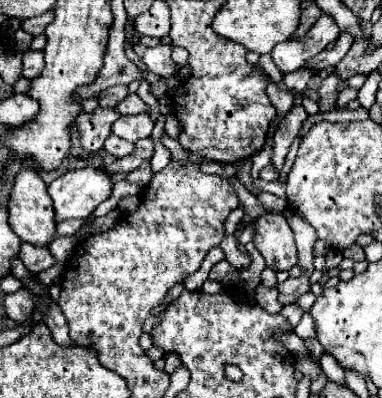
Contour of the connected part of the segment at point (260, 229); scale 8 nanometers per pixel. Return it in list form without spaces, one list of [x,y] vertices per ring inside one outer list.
[[[264,212],[254,222],[254,246],[266,260],[266,266],[274,272],[290,270],[296,266],[294,234],[280,212]]]

